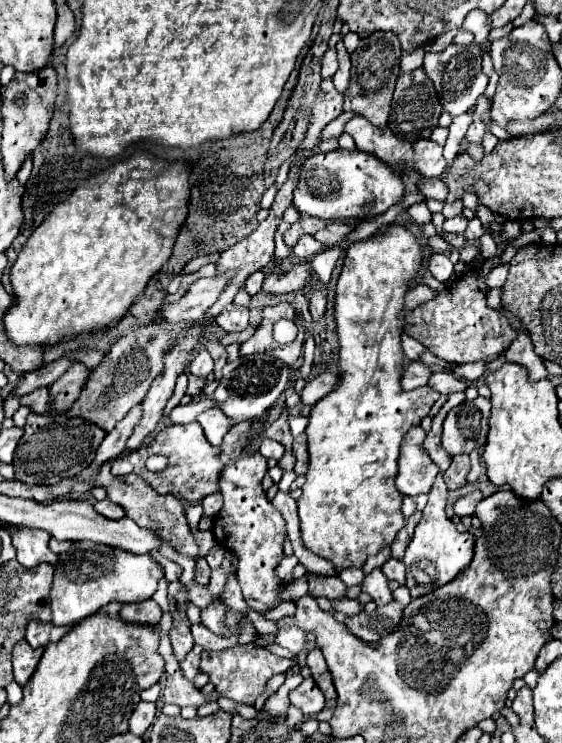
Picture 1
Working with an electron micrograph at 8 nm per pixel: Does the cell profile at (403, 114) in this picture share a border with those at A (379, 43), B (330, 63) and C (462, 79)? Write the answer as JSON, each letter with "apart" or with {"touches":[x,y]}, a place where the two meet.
{"A":{"touches":[392,98]},"B":"apart","C":{"touches":[434,87]}}

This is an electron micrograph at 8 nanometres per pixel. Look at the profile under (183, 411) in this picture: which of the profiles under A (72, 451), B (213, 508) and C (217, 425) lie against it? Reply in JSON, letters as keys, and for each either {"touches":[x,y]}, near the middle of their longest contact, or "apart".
{"A":"apart","B":"apart","C":{"touches":[203,410]}}

